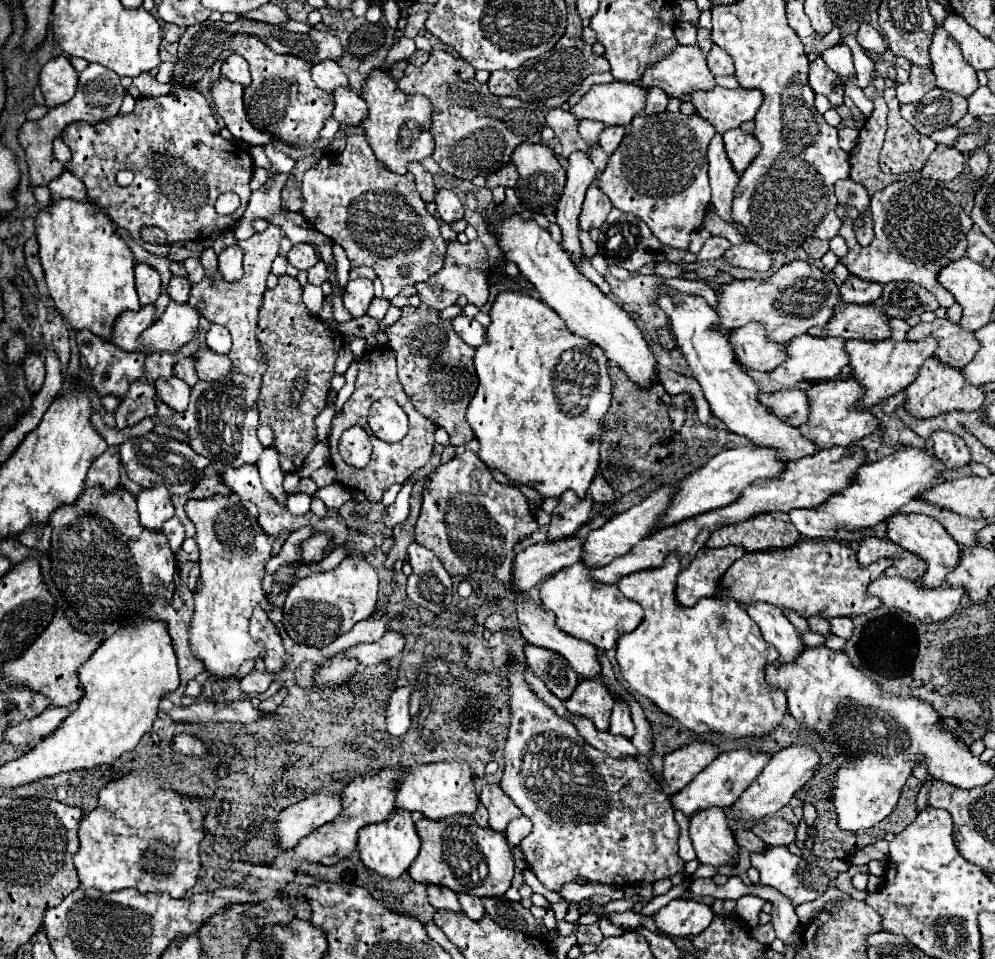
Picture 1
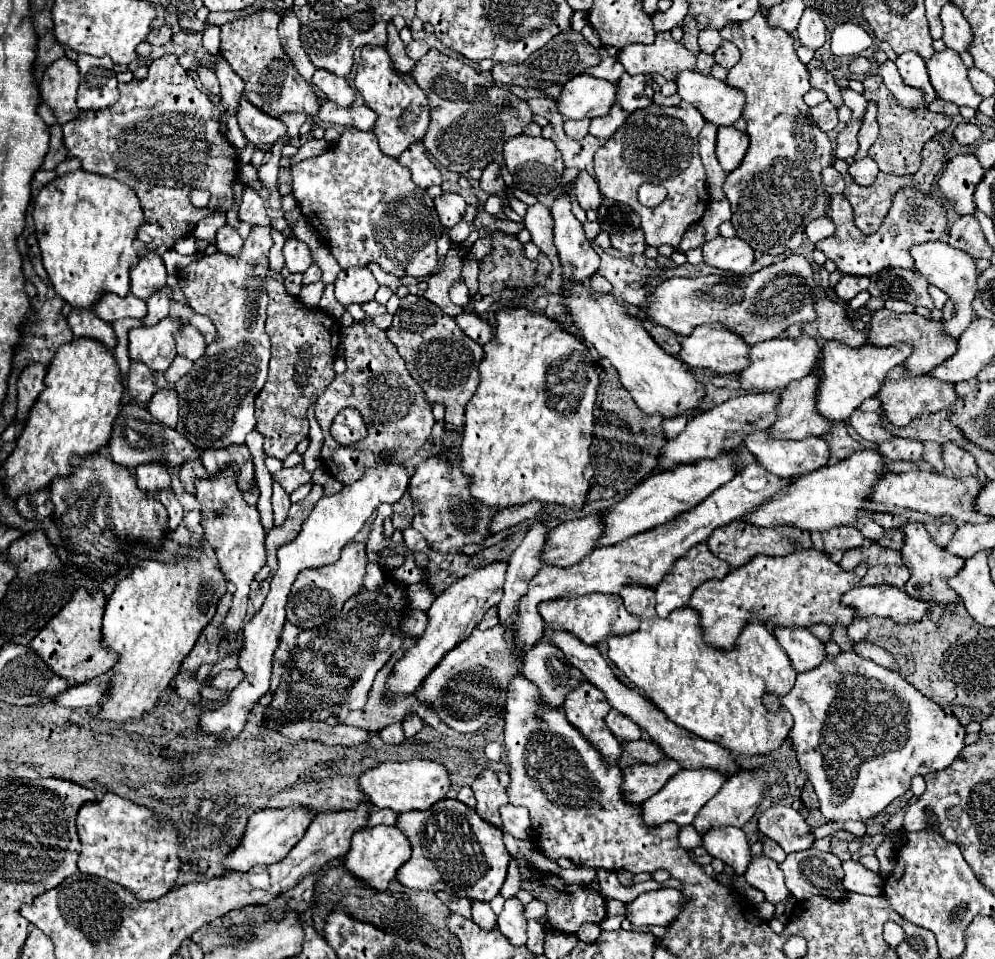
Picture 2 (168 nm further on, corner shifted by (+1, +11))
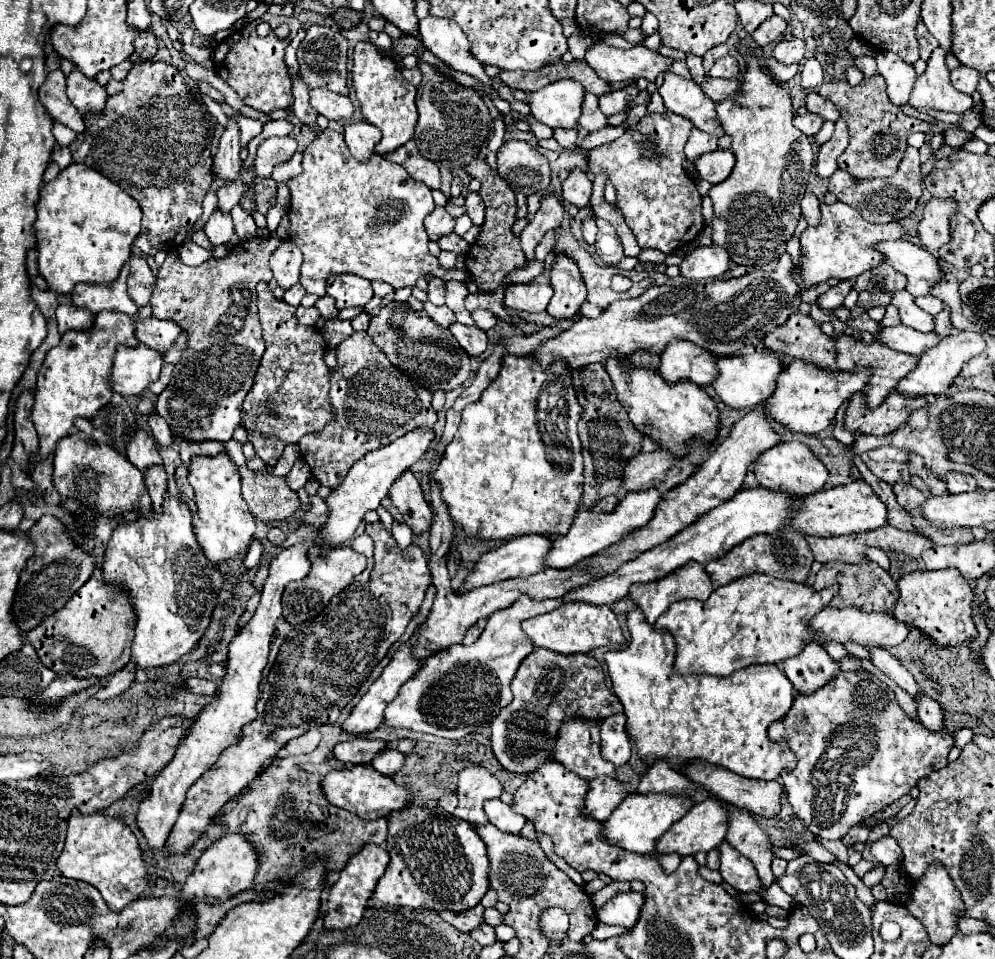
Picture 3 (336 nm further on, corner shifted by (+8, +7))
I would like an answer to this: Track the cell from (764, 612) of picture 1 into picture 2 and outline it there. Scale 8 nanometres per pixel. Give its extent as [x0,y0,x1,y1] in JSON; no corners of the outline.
[771,625,825,671]

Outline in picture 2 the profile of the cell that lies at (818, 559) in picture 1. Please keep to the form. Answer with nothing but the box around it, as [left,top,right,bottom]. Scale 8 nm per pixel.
[689,547,867,649]

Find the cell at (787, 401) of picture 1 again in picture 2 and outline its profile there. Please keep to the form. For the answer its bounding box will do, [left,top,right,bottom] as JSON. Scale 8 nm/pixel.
[659,391,781,469]

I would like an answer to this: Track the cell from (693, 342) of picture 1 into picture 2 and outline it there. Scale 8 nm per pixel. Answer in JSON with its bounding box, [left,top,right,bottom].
[745,429,829,477]

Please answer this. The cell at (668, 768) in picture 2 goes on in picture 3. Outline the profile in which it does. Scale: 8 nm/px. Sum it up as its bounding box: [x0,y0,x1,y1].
[584,777,626,821]

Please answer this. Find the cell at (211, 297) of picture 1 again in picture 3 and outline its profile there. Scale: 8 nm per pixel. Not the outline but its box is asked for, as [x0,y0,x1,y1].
[150,237,280,441]

